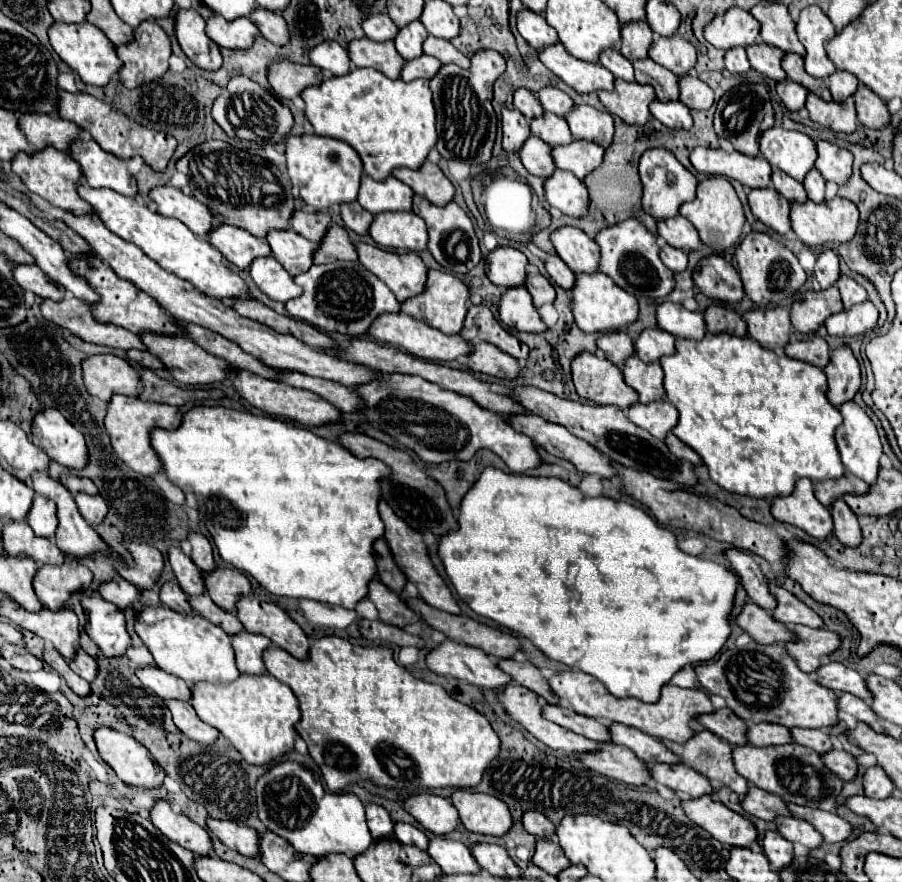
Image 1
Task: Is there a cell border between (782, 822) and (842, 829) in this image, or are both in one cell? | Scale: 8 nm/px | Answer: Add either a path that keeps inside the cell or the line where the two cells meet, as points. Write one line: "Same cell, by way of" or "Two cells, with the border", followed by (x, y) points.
Two cells, with the border (792, 815), (811, 824), (817, 832), (820, 832), (820, 835), (824, 836), (825, 844)

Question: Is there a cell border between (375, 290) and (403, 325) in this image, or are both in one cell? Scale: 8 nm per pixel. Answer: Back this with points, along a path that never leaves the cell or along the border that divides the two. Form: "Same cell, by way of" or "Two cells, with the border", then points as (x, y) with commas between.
Two cells, with the border (366, 336), (367, 332), (371, 329), (373, 322), (375, 322), (375, 320), (377, 320), (377, 318), (379, 318), (380, 315), (397, 315), (401, 313)

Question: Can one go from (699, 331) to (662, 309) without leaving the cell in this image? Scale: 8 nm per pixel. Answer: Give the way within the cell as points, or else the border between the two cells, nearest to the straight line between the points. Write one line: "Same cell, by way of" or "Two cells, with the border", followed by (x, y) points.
Same cell, by way of (678, 328)

